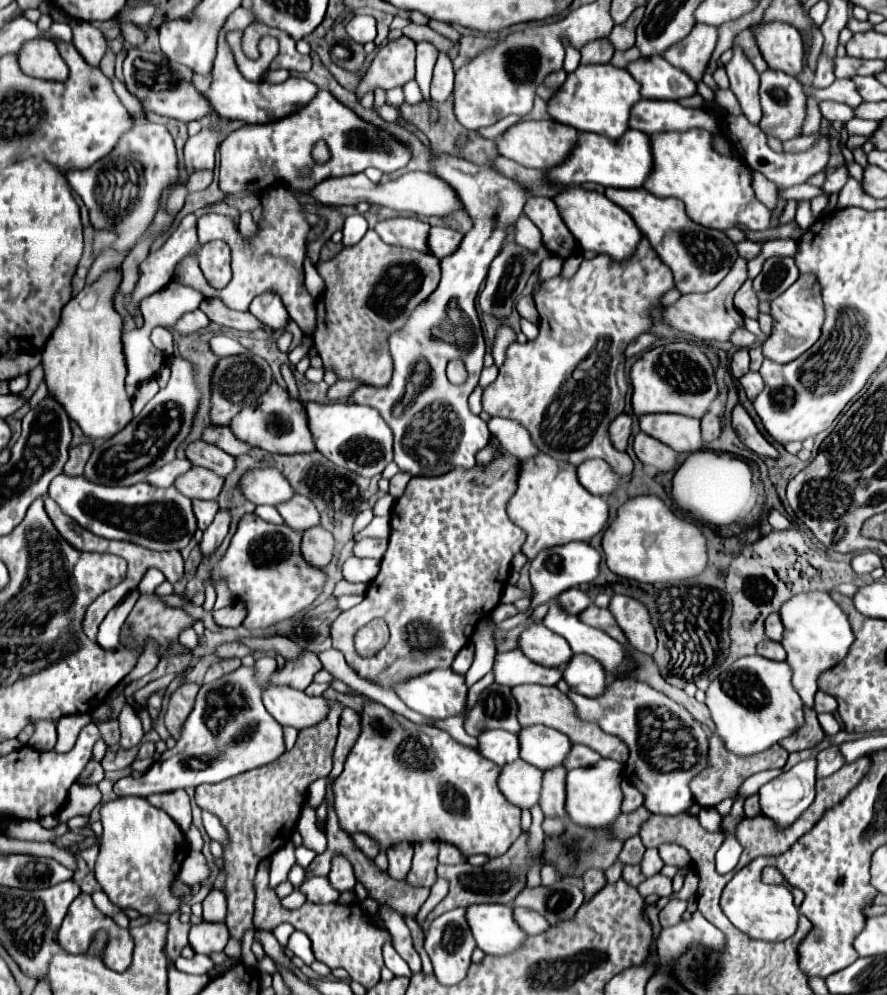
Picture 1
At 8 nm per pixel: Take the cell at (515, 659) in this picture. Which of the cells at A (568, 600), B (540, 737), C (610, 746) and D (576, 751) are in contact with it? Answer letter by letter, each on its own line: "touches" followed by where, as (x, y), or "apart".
A: apart
B: apart
C: touches (534, 684)
D: apart

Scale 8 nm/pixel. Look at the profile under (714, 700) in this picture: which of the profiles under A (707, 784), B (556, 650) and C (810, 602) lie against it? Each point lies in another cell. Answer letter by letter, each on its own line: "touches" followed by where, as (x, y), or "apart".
A: touches (740, 754)
B: apart
C: touches (792, 684)

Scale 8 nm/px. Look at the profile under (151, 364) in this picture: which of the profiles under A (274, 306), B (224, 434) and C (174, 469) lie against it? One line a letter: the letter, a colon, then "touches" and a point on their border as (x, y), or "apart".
A: apart
B: apart
C: apart

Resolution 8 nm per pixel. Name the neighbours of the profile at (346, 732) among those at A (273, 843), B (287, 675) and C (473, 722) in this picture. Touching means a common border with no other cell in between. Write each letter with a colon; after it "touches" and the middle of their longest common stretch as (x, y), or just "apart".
A: touches (331, 762)
B: apart
C: apart

